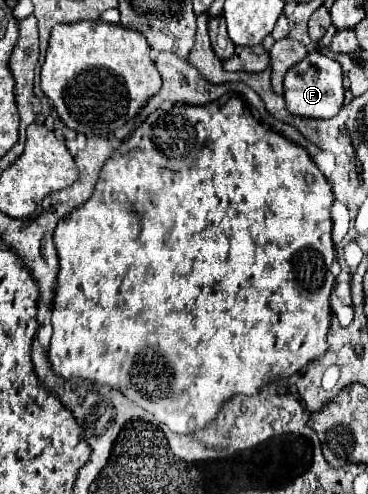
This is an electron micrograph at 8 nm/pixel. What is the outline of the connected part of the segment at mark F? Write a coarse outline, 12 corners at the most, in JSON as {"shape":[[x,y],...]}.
{"shape":[[321,52],[285,76],[293,114],[333,118],[343,106],[341,64]]}

